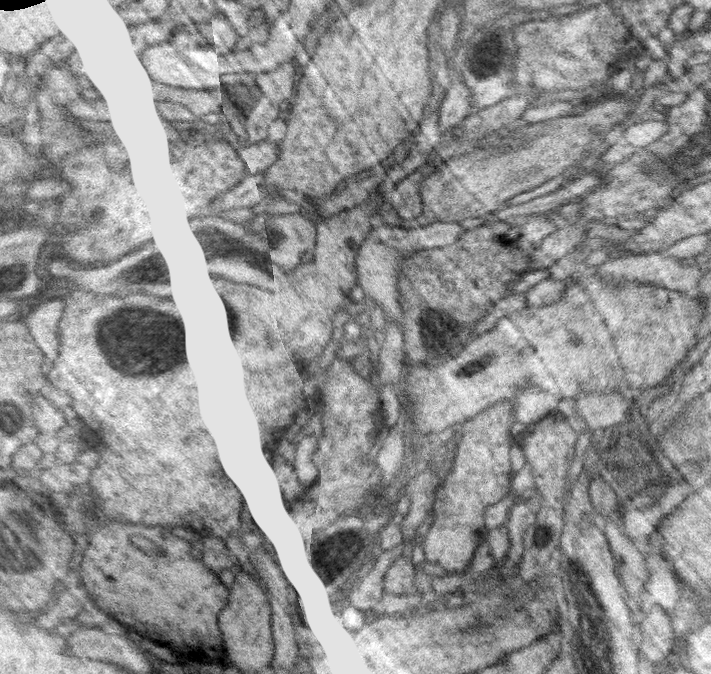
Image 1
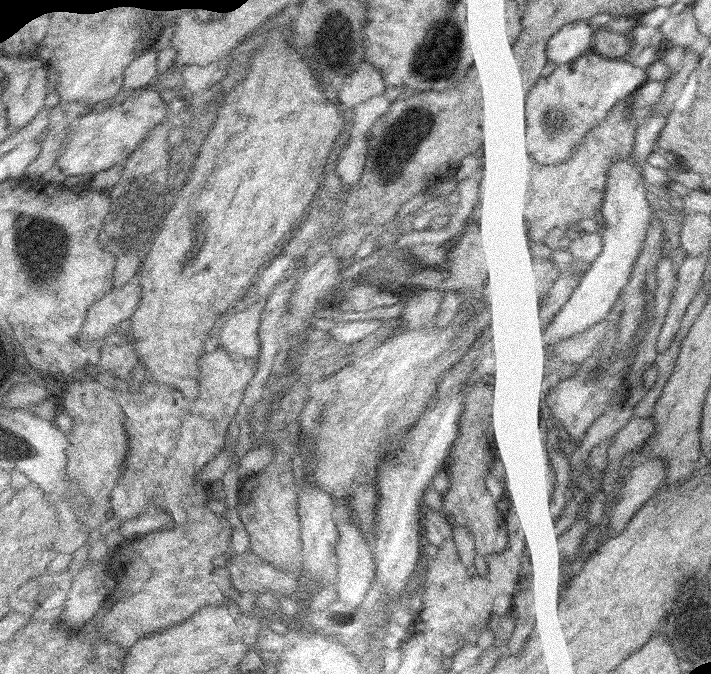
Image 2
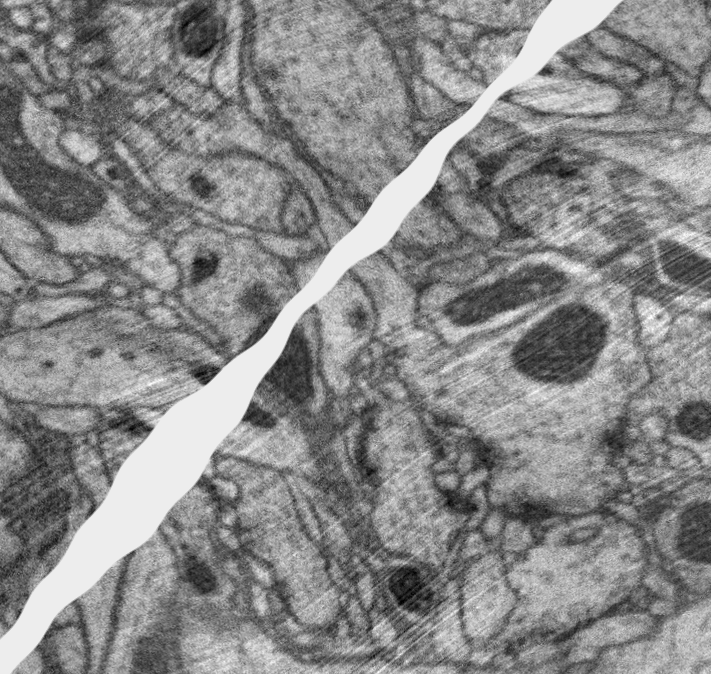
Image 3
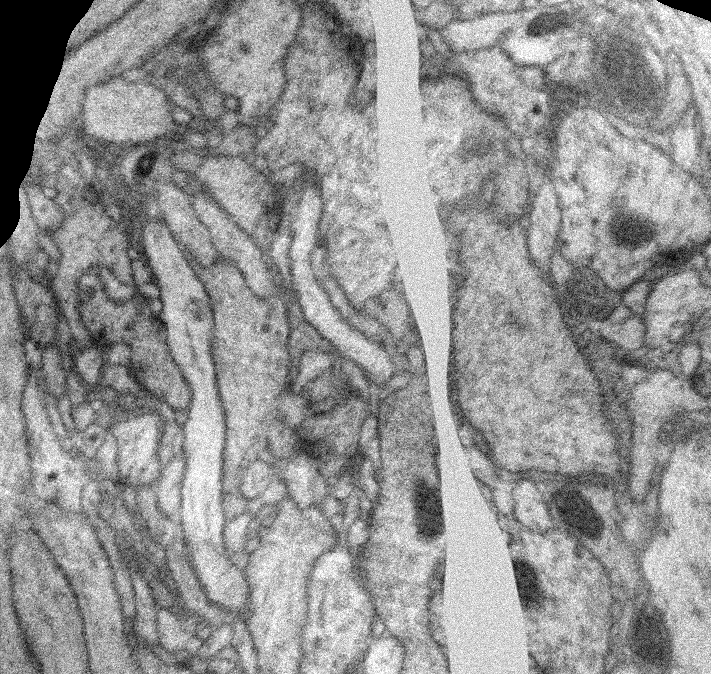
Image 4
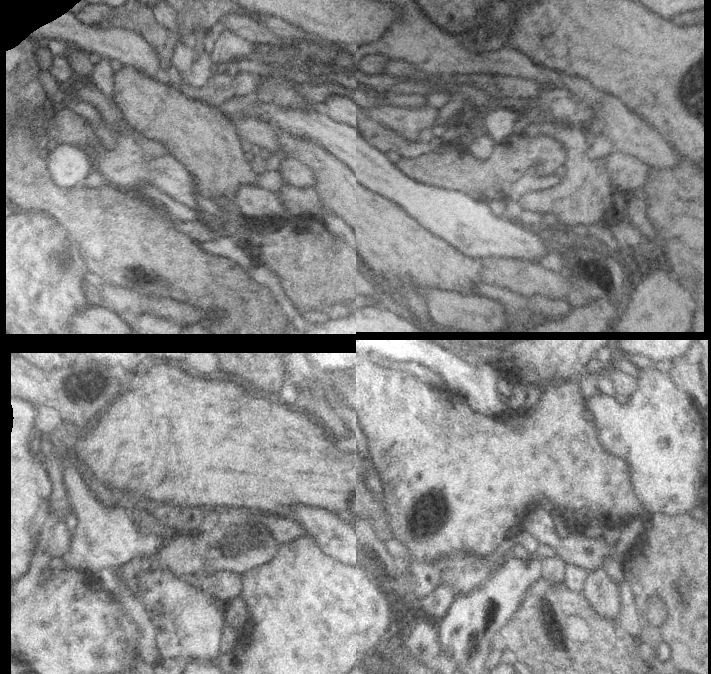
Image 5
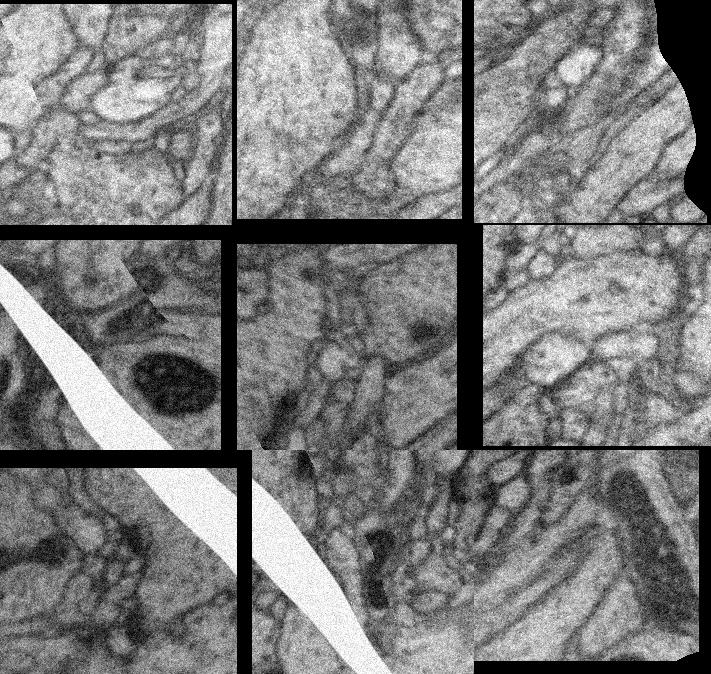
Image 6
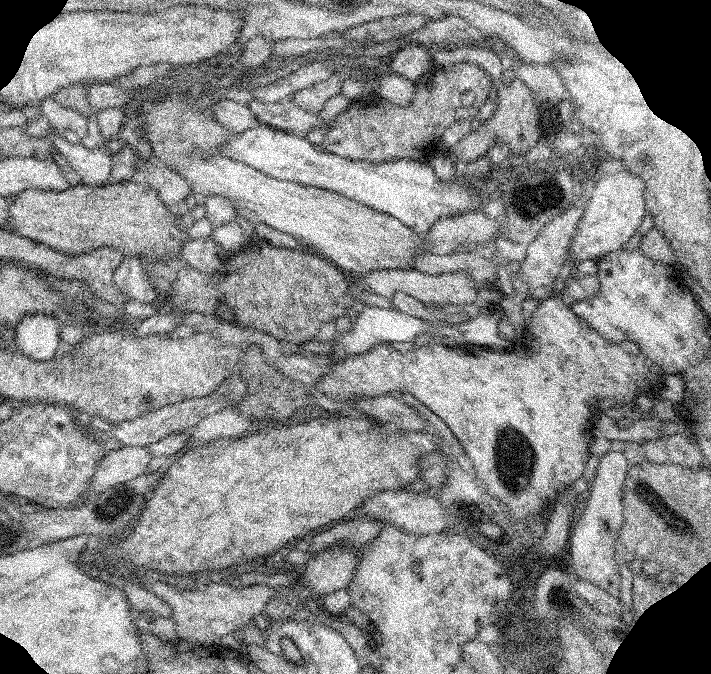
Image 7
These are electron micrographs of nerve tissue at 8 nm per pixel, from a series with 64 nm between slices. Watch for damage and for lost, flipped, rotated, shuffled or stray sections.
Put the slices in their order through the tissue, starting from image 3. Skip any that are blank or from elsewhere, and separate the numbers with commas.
3, 1, 6, 7, 5, 4, 2

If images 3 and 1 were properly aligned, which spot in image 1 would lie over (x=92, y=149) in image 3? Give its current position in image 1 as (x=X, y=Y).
(x=631, y=135)

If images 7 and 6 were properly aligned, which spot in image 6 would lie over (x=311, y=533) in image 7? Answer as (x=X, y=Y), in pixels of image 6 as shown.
(x=218, y=154)

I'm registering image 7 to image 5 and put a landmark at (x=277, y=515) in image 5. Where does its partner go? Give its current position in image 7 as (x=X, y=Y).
(x=362, y=517)

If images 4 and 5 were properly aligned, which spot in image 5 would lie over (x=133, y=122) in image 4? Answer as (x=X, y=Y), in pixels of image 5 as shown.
(x=650, y=311)

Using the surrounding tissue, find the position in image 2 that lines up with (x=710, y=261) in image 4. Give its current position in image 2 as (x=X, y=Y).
(x=30, y=156)

